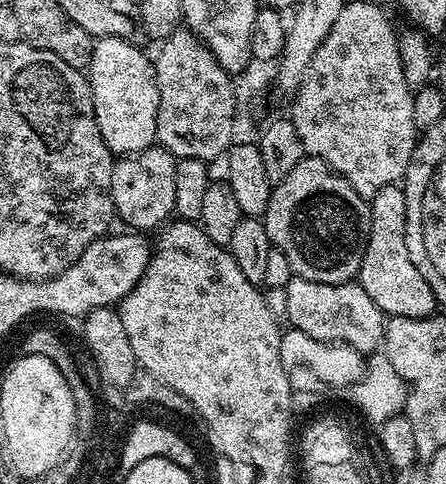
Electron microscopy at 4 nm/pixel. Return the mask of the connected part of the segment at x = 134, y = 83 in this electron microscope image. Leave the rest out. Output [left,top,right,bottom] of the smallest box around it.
[88,38,158,158]

